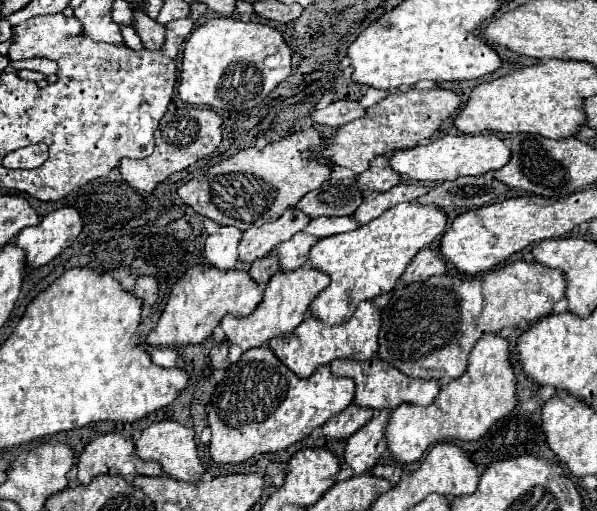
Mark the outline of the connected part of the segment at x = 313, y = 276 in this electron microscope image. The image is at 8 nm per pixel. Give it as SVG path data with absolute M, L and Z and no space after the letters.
M302 266L298 270L292 272L276 272L266 290L264 290L264 298L262 302L256 306L256 312L244 316L244 318L234 318L234 316L224 316L220 322L220 328L226 334L226 342L232 346L238 346L240 350L250 350L256 346L262 346L264 342L268 342L270 338L278 338L278 336L286 336L288 332L292 332L306 316L306 310L310 306L310 300L322 292L326 286L330 284L328 274L314 270L310 266Z

